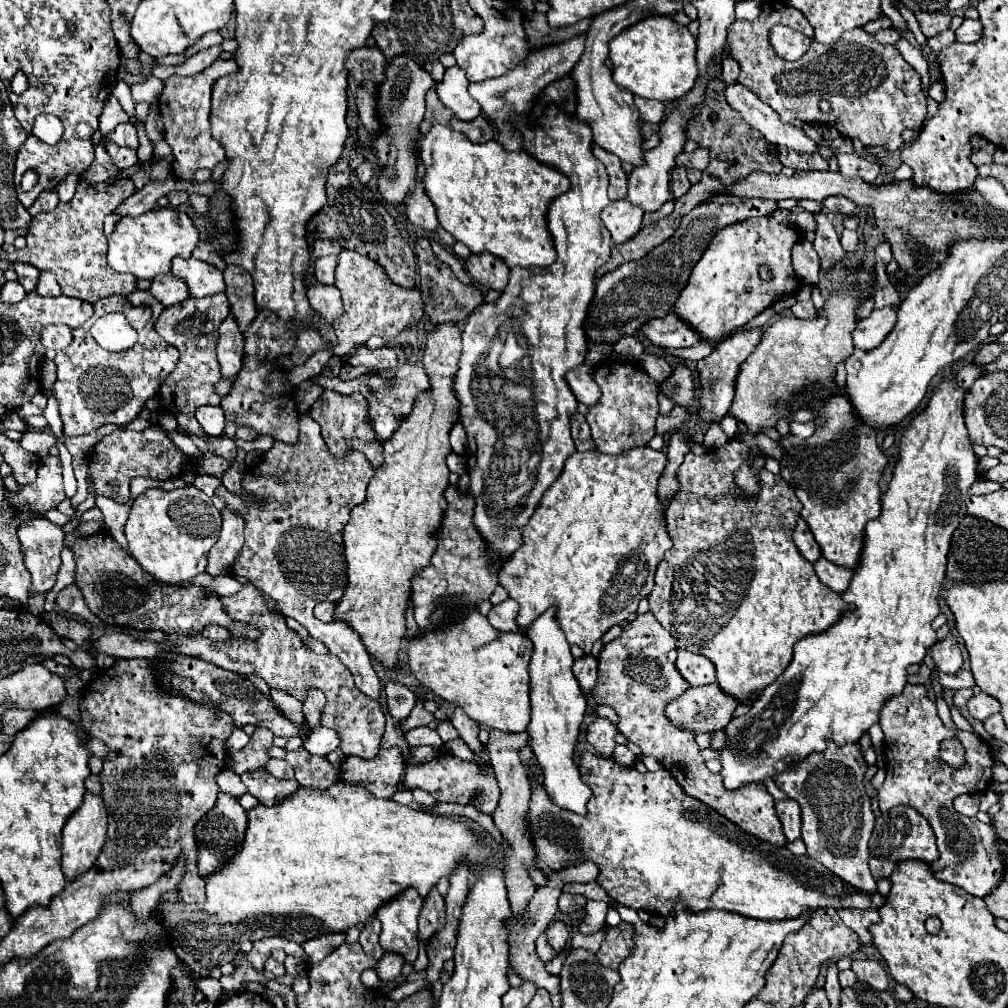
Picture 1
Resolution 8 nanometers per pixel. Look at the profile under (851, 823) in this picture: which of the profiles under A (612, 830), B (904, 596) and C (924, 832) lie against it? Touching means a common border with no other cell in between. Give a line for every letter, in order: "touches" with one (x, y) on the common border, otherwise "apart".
A: touches (839, 876)
B: touches (822, 751)
C: touches (869, 852)

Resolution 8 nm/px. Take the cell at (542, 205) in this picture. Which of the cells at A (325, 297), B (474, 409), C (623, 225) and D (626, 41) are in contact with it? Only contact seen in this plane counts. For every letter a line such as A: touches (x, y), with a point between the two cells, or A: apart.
A: apart
B: touches (547, 210)
C: apart
D: apart

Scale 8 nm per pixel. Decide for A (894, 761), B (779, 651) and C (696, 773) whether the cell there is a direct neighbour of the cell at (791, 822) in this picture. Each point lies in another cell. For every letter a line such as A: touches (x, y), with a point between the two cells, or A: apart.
A: apart
B: apart
C: touches (780, 822)

